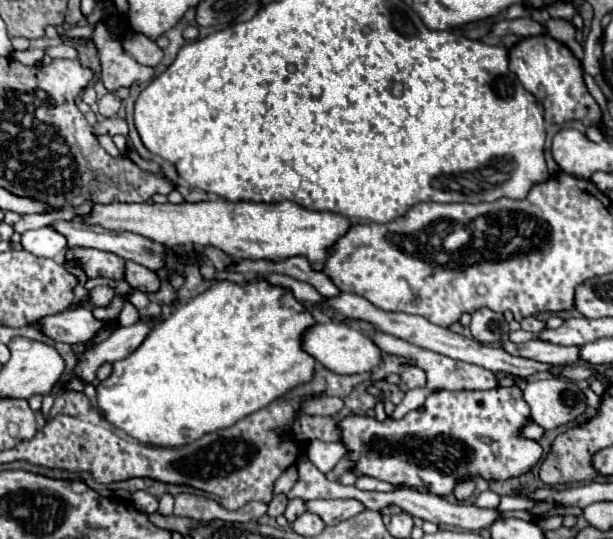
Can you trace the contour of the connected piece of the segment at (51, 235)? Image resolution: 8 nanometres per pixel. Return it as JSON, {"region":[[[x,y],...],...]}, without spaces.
{"region":[[[40,227],[22,233],[22,247],[38,257],[58,259],[66,247],[66,237],[60,235],[54,227]]]}

